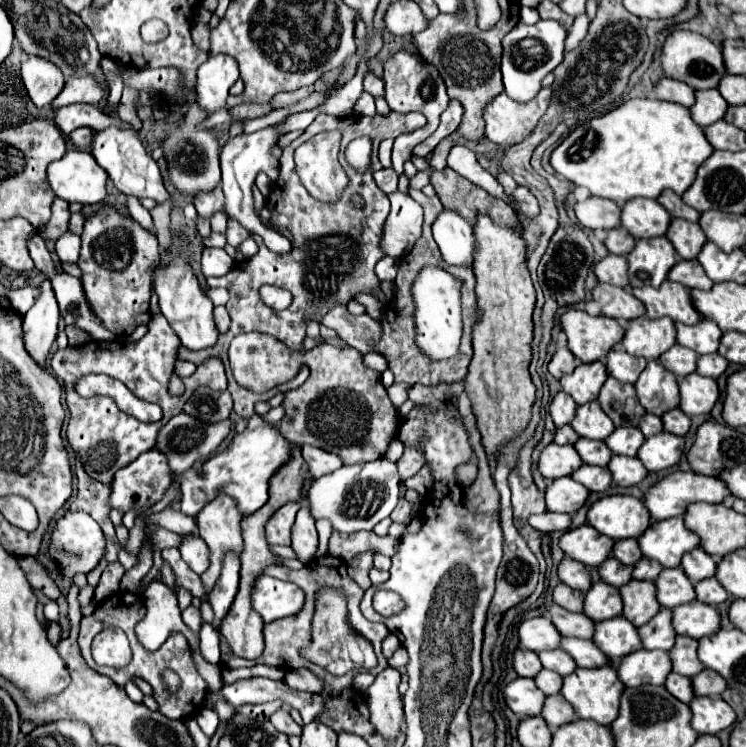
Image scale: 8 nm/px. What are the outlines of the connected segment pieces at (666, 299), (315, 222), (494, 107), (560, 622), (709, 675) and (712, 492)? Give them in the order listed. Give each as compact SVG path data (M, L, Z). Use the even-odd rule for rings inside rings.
M665 280L659 288L633 288L633 296L645 304L647 318L669 316L671 320L683 324L697 324L701 320L701 314L693 308L689 292L677 282Z
M389 112L389 114L375 114L375 116L345 116L345 118L335 118L335 116L327 116L327 114L319 114L307 128L305 132L293 140L281 154L281 174L279 180L275 182L275 188L271 190L269 198L267 198L267 208L271 210L271 224L273 226L283 226L287 230L291 230L291 234L295 236L295 246L289 254L273 254L269 252L269 248L265 244L257 244L259 252L245 262L243 266L233 266L225 276L221 278L207 278L207 286L211 288L227 288L229 290L229 302L227 312L231 316L231 328L227 334L219 336L217 346L211 346L209 350L185 350L183 346L179 346L177 356L175 358L185 358L193 364L201 364L205 358L209 356L217 356L223 360L225 370L227 370L227 380L229 380L229 392L233 396L235 402L235 412L239 416L253 416L255 410L255 402L257 400L269 400L271 396L279 394L279 392L287 392L293 388L299 388L307 376L309 370L307 366L301 366L301 372L297 374L297 378L293 378L287 384L281 384L265 394L253 394L251 390L245 390L243 386L237 386L233 372L229 370L229 358L227 358L227 350L229 350L229 342L243 332L265 332L265 334L273 334L277 340L285 342L291 350L303 352L303 340L305 340L305 328L307 328L307 320L311 318L321 318L331 306L335 304L347 304L357 292L367 292L371 294L371 288L379 284L373 268L375 264L383 258L383 252L379 250L379 238L381 238L381 228L383 222L389 214L389 198L377 188L375 180L373 180L373 172L381 168L381 162L377 162L377 146L381 144L381 140L385 138L397 138L403 132L413 132L417 128L421 128L425 124L425 116L421 112L409 112L409 114L401 114L401 112ZM325 130L341 130L343 134L343 150L347 148L347 144L359 136L369 136L373 142L373 154L371 154L371 166L365 172L357 172L353 166L347 164L349 170L349 186L347 192L341 196L339 202L335 204L325 204L315 200L305 186L301 184L299 176L295 174L295 164L293 164L293 150L297 146L301 146L305 140L309 140L313 134L317 132L325 132ZM353 196L361 196L363 198L363 206L357 208L353 206ZM263 284L273 284L279 288L285 288L293 294L293 302L287 310L283 312L275 312L269 310L269 306L265 306L259 298L259 288Z
M543 88L537 98L529 102L513 102L505 92L497 94L489 106L483 110L485 120L485 136L499 144L499 146L511 146L521 142L531 134L539 118L545 114L549 106L551 88Z
M551 604L547 614L563 636L575 636L575 638L591 638L593 636L593 620L589 620L581 612L569 612L557 604Z
M709 668L701 670L701 674L695 674L691 682L693 682L695 696L719 696L727 688L725 678L721 678L715 670Z
M677 470L645 492L645 506L653 520L667 520L683 516L691 502L723 502L725 496L729 490L719 478Z

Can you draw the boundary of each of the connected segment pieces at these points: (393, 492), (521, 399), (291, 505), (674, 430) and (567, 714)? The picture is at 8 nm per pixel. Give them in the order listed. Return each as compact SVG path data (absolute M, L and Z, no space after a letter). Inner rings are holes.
M379 458L375 462L357 466L341 466L339 470L313 480L303 498L315 520L325 518L331 522L333 530L353 534L359 530L371 530L379 520L387 518L393 512L399 494L397 484L397 466L387 458Z
M477 214L473 234L477 242L473 272L477 276L475 294L479 316L473 326L475 356L471 360L469 374L465 376L465 390L473 402L485 452L495 456L497 446L519 434L531 418L535 386L529 376L529 362L535 288L527 270L527 246L521 224L499 226L489 216Z
M287 502L279 510L275 510L275 514L269 518L269 524L265 524L265 538L269 544L291 542L291 524L299 508L301 508L299 502Z
M669 410L665 416L661 416L661 420L663 420L665 430L677 436L685 436L691 426L691 420L681 410Z
M555 694L555 696L545 698L545 706L541 710L541 716L545 718L549 728L559 728L567 722L573 722L575 712L573 712L573 706L561 694Z

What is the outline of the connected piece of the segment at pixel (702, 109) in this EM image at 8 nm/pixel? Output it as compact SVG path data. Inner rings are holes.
M709 88L709 90L697 90L695 92L695 104L689 110L691 110L693 122L697 126L705 128L705 126L721 120L725 110L727 110L727 106L729 104L723 100L719 90L717 88Z

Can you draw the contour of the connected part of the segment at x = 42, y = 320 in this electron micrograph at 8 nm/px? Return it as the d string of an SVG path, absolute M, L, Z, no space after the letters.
M43 280L39 284L39 290L41 290L39 298L29 308L29 312L23 316L23 338L25 338L25 348L29 350L31 358L37 364L49 368L45 360L57 338L59 306L57 306L49 280Z

